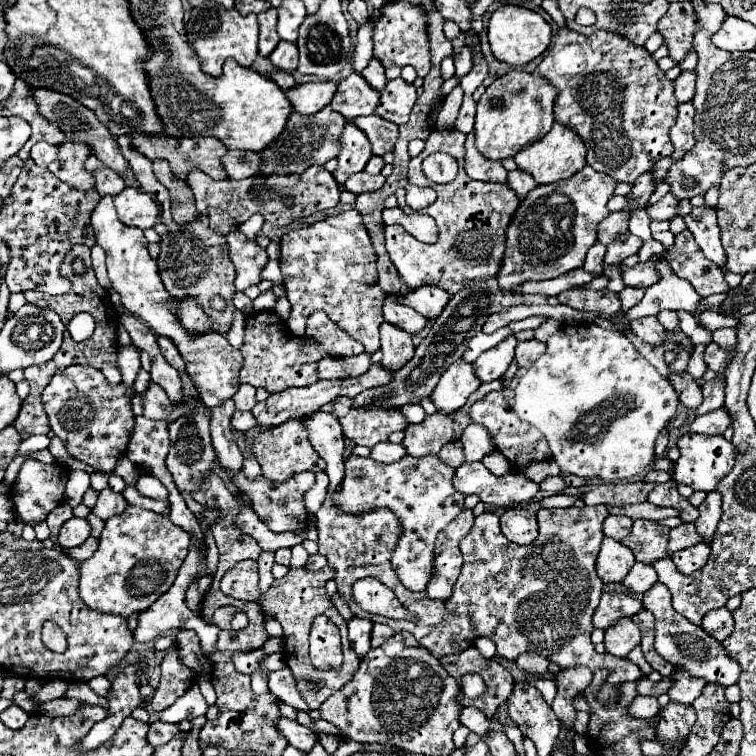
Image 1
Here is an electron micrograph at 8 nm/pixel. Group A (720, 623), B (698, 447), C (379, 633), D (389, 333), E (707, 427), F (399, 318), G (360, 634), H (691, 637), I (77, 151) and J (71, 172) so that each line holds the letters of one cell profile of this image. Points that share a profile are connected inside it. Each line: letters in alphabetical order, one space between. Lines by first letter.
A
B
C
D
E
F
G
H
I J

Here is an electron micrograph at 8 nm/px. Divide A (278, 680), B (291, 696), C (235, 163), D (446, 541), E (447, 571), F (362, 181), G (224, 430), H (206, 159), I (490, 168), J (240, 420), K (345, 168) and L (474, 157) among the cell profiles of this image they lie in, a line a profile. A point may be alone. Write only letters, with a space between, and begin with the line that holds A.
A B
C
D E
F
G
H
I L
J
K

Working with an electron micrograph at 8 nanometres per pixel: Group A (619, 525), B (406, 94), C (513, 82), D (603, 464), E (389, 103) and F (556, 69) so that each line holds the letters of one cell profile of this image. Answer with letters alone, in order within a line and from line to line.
A
B E
C
D
F

